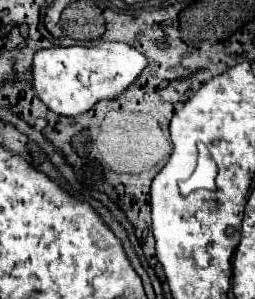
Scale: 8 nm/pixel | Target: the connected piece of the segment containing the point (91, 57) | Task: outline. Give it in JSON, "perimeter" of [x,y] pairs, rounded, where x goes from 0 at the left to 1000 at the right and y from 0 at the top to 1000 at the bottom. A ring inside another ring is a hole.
{"perimeter":[[[369,140],[369,147],[298,147],[275,161],[220,154],[188,167],[149,167],[125,201],[125,294],[141,321],[220,381],[243,388],[306,388],[345,375],[384,334],[431,334],[471,321],[573,227],[573,187],[557,174],[525,174],[502,147],[471,140]]]}

